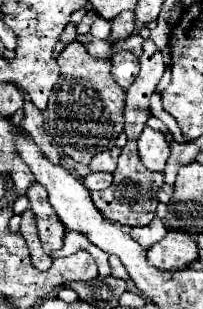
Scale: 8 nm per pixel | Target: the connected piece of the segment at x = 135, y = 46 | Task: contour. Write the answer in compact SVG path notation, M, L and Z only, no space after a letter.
M132 35L132 37L128 37L126 41L118 41L118 43L114 43L114 45L112 45L112 53L120 51L120 49L126 49L126 51L132 51L136 57L140 57L140 53L142 53L142 45L144 45L144 39L142 39L140 35Z

